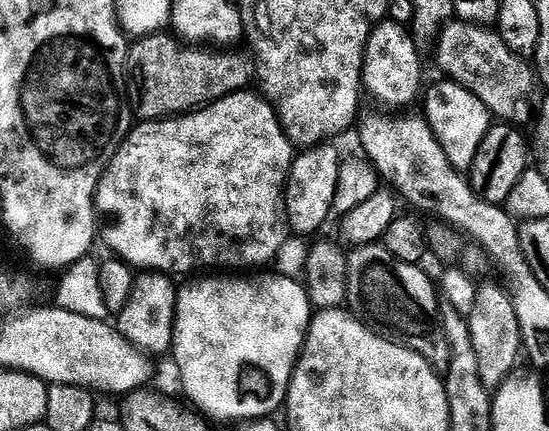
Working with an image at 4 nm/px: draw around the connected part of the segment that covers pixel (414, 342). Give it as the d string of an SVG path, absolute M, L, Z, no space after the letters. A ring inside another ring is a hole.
M383 245L356 248L348 256L349 293L347 307L367 327L386 337L400 337L406 346L422 355L434 369L449 366L449 346L441 324L441 305L438 290L415 263L404 263Z

